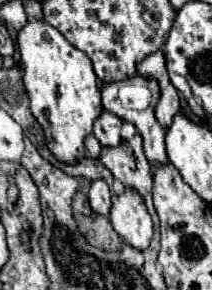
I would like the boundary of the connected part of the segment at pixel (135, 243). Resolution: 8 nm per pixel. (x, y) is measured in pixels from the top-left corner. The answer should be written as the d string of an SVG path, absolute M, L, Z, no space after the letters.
M126 189L124 195L112 203L110 223L124 245L138 251L148 249L152 239L152 219L136 191Z

